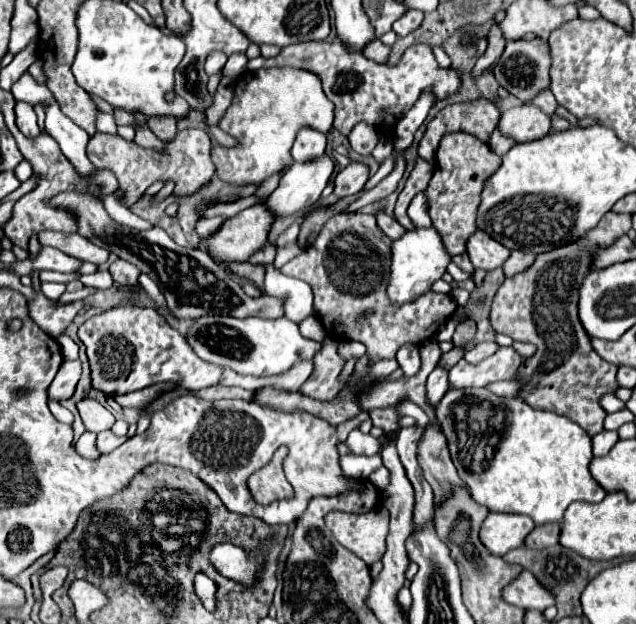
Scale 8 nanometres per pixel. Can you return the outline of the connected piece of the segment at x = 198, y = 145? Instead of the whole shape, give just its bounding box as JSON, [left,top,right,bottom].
[86,128,214,206]

